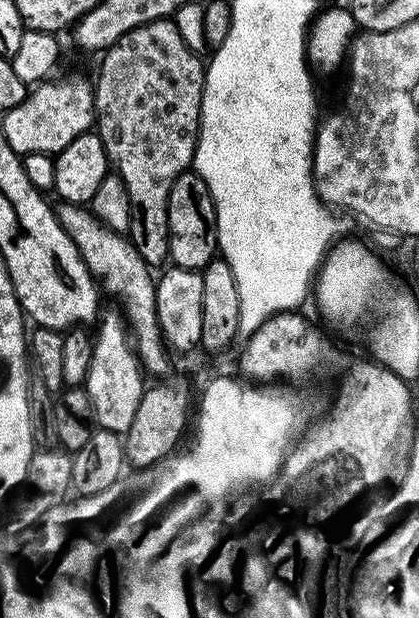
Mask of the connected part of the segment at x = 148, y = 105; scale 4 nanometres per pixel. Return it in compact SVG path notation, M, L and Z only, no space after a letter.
M159 18L155 22L147 22L143 26L133 28L129 32L125 32L125 36L118 38L115 45L102 55L103 63L99 66L99 79L96 77L93 82L97 111L97 133L105 144L108 163L113 167L114 173L118 174L119 179L125 184L125 192L129 192L129 204L131 205L129 241L135 245L135 251L139 253L139 257L151 268L156 268L155 266L159 265L159 267L162 267L164 265L162 262L166 263L168 261L167 201L169 200L169 192L173 188L175 181L194 163L195 145L199 143L199 113L203 103L203 79L205 77L205 62L204 59L201 60L199 57L200 55L196 51L187 47L181 32L175 27L174 21Z

